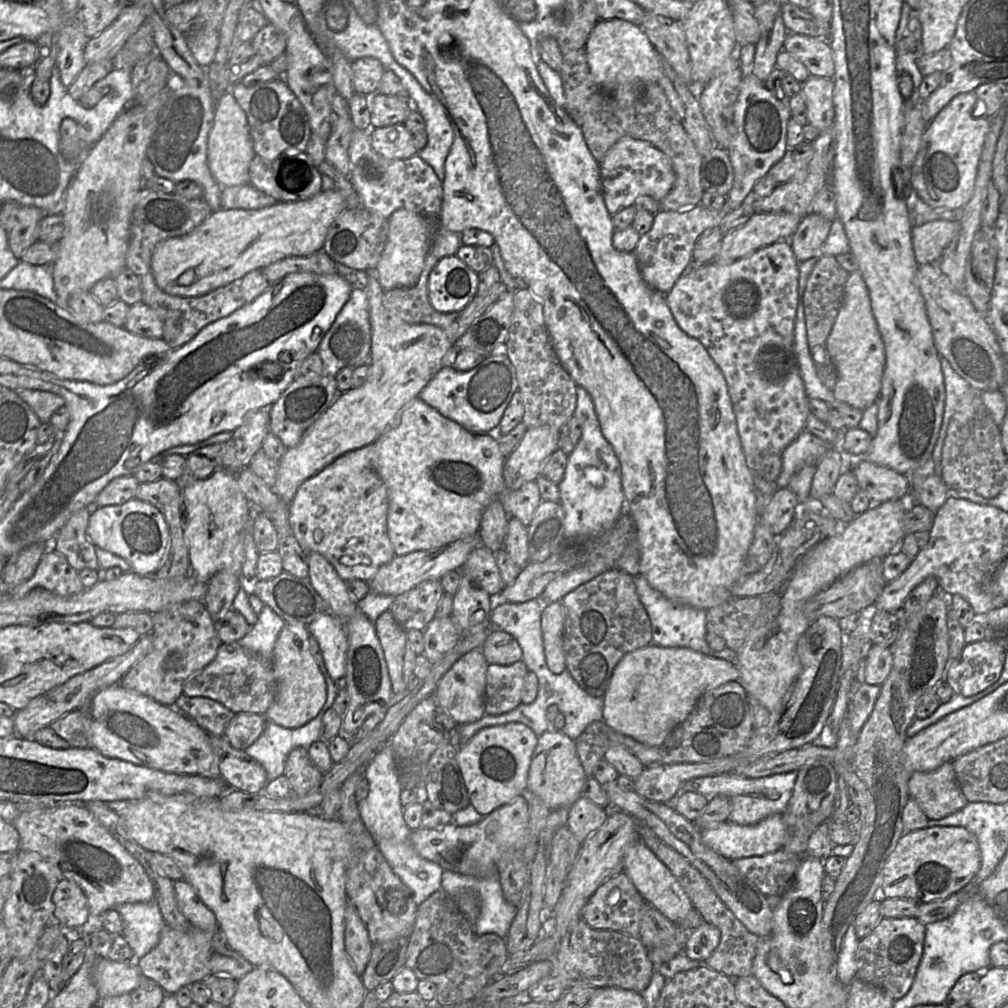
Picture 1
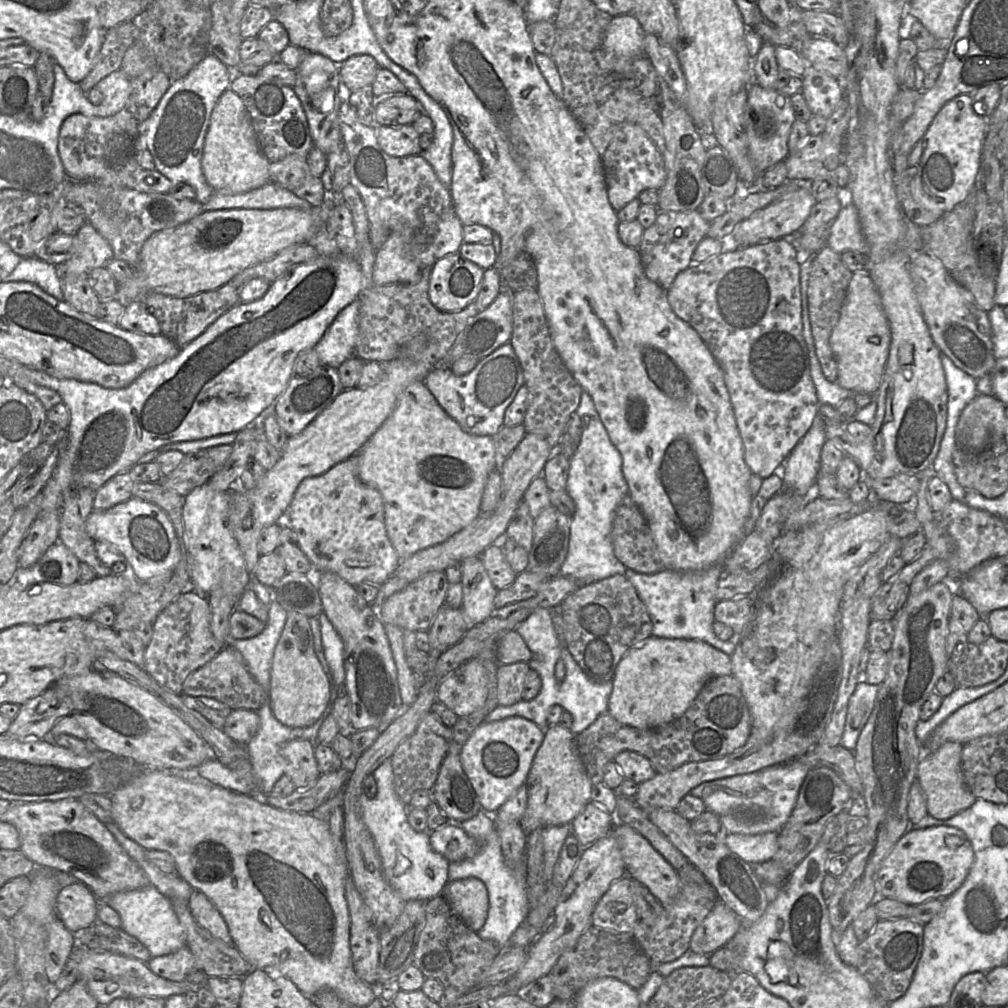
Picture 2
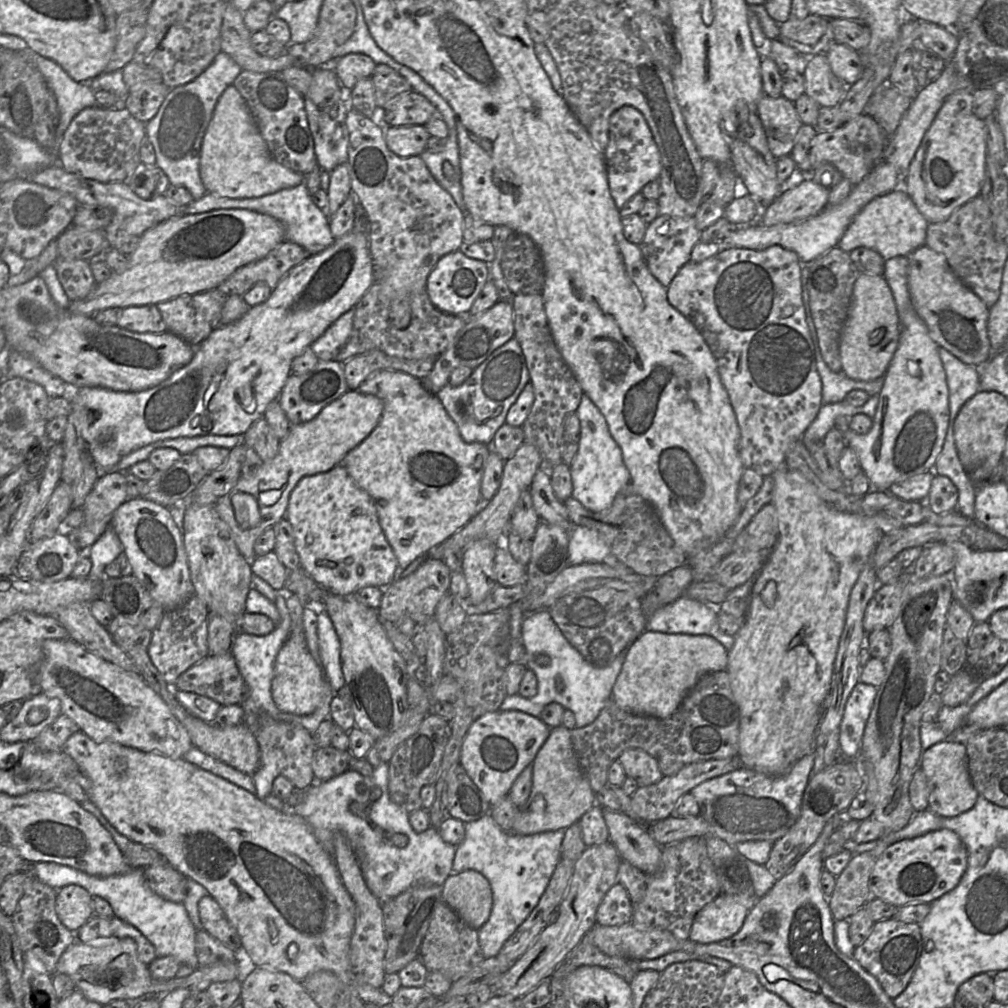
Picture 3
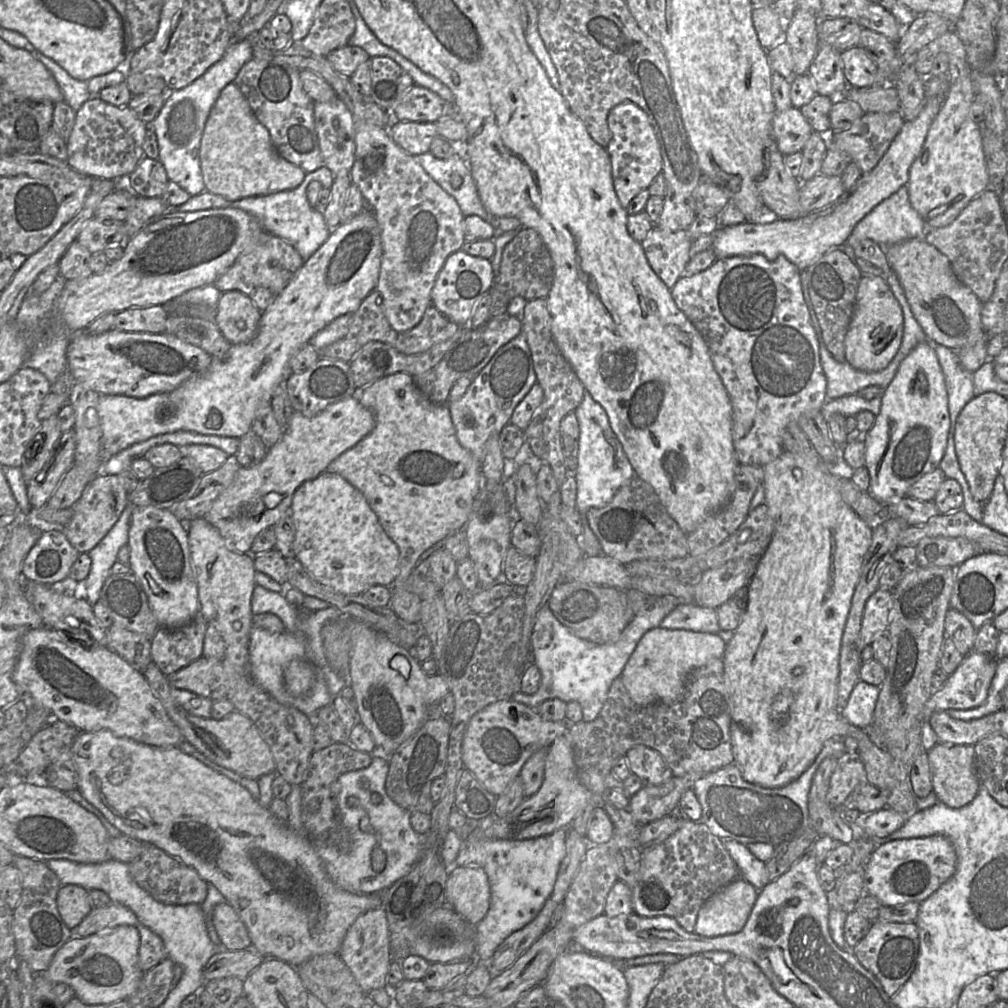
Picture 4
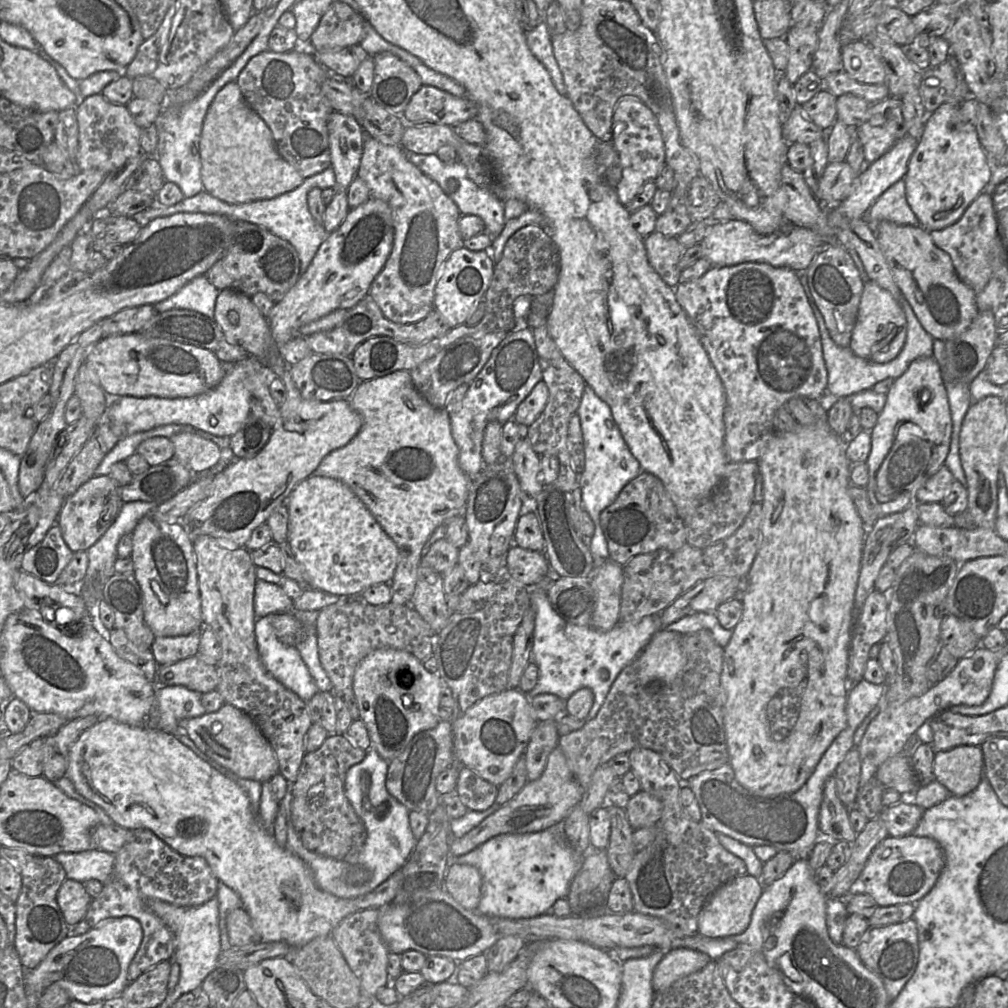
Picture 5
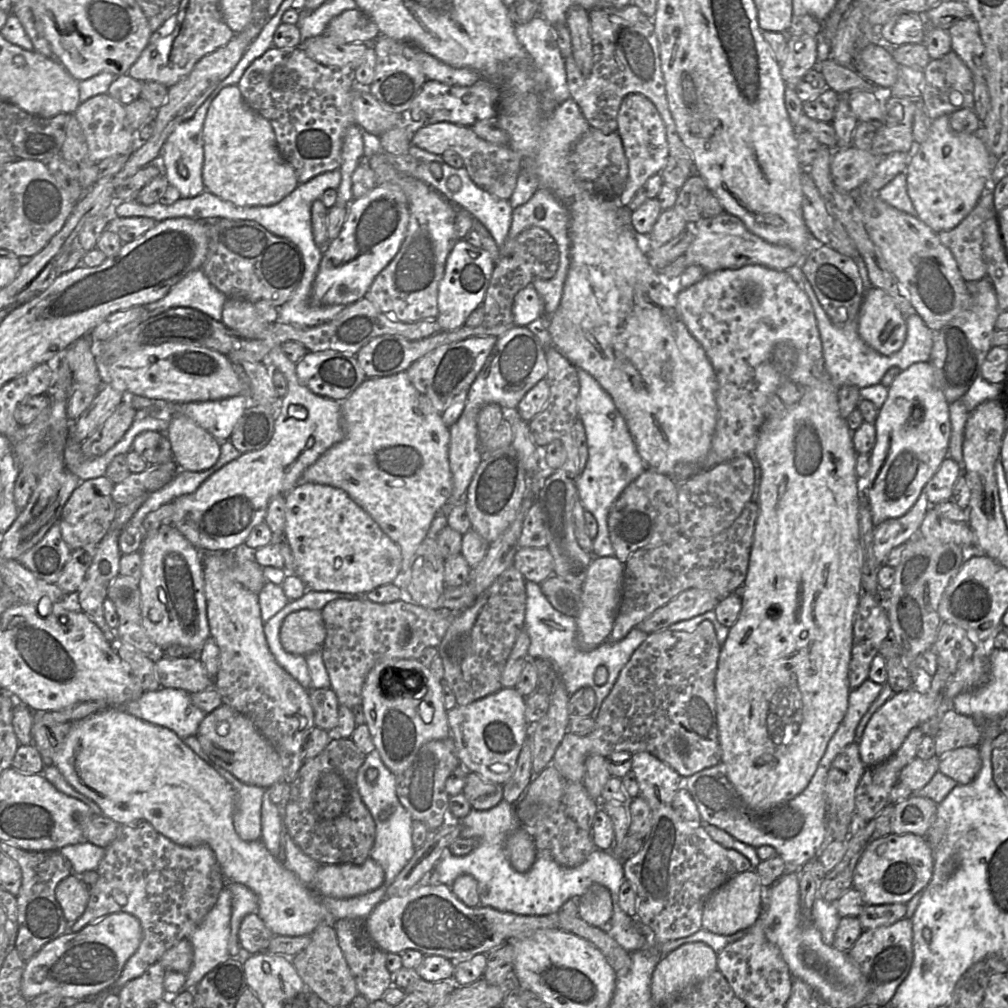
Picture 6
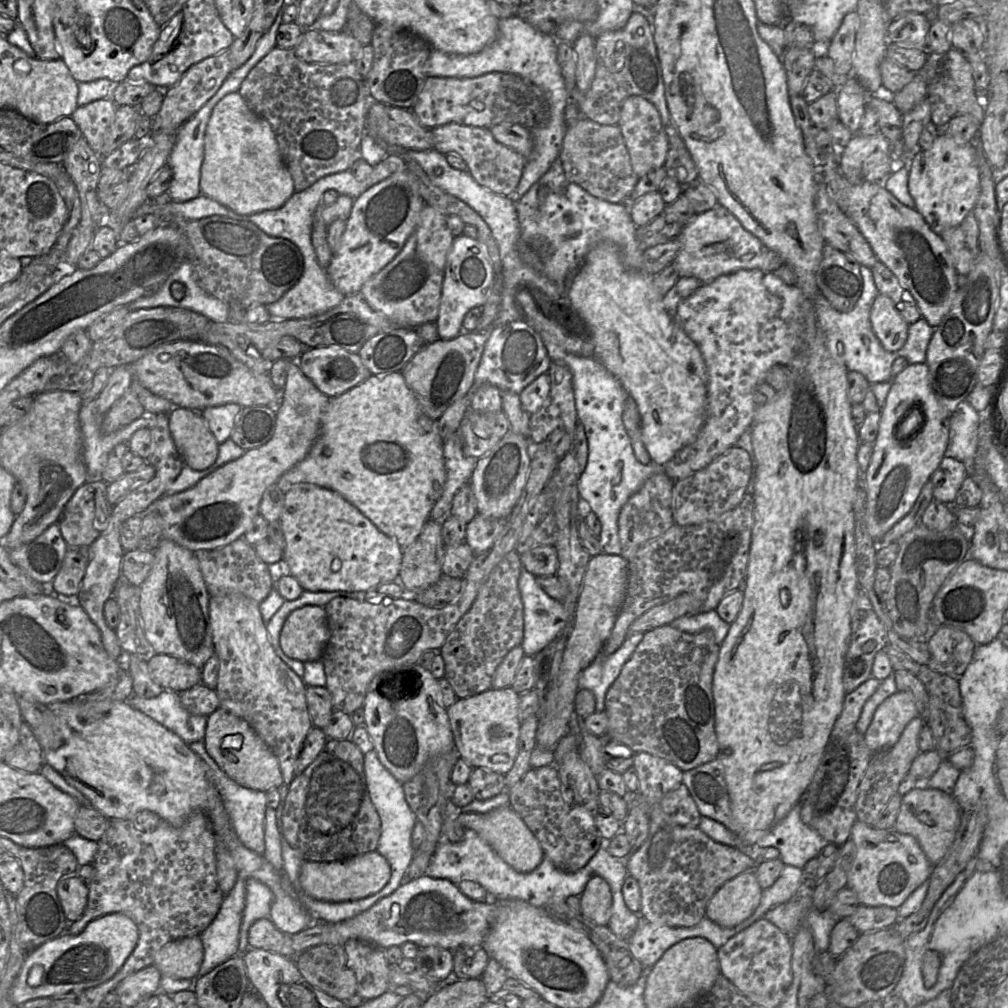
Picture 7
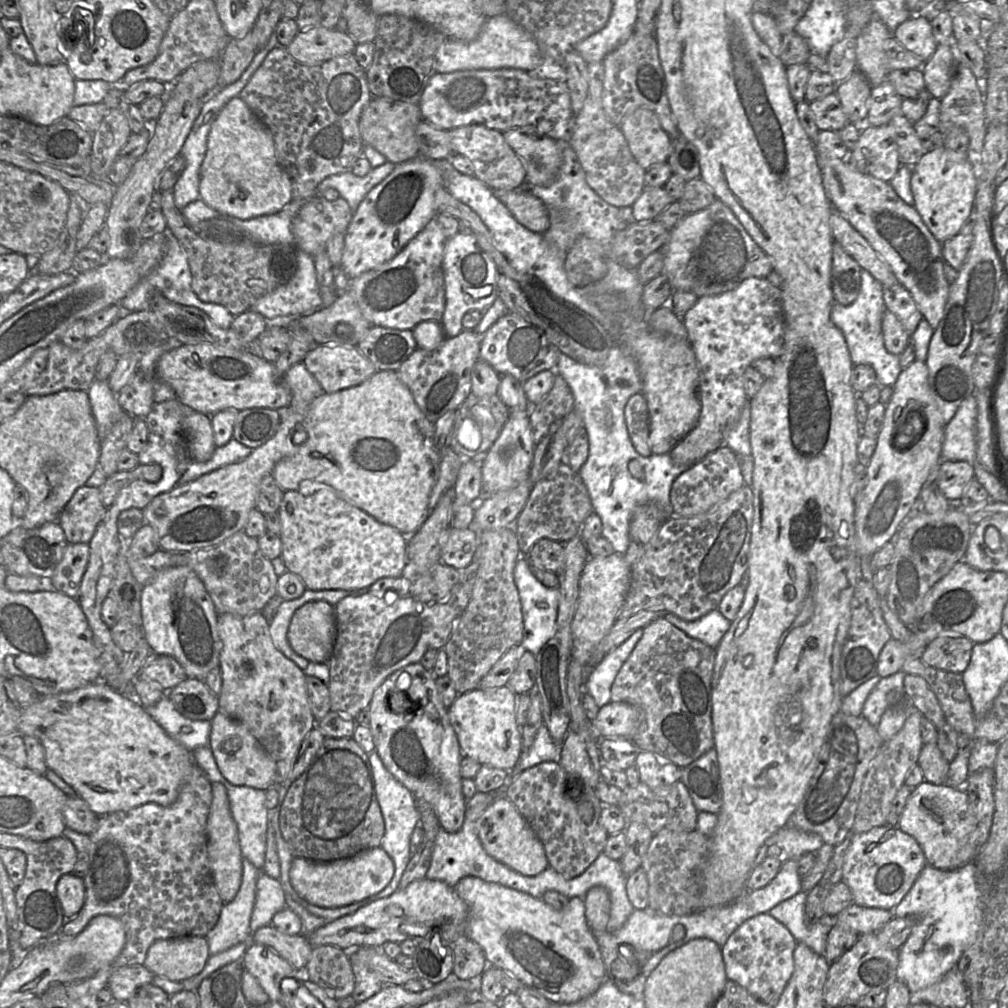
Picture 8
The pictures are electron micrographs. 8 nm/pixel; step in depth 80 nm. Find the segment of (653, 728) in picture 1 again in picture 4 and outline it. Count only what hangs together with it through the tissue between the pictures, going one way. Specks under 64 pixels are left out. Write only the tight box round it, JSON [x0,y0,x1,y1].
[620,628,726,705]

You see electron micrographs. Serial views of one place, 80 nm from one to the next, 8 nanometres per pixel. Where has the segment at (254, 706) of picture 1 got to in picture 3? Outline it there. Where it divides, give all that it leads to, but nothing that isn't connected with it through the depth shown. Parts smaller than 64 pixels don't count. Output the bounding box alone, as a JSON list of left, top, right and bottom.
[174,652,248,705]

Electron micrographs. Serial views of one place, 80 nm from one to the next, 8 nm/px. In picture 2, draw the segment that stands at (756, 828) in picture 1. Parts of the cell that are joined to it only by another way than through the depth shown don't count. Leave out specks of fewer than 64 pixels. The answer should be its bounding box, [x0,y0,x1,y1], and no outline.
[723,832,778,863]

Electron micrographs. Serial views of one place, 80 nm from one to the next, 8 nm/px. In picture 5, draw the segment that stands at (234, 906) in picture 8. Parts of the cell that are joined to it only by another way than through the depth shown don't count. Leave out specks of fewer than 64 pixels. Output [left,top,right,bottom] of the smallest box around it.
[148,897,222,1007]

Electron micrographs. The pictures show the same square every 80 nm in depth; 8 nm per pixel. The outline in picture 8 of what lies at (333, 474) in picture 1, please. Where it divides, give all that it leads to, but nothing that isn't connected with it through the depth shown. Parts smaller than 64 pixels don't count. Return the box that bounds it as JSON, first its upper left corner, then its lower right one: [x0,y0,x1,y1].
[278,480,408,589]

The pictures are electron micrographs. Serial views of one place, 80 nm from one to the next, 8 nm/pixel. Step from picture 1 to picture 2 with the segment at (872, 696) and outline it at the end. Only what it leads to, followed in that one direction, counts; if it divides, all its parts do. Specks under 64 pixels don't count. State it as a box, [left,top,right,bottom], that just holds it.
[840,681,879,754]

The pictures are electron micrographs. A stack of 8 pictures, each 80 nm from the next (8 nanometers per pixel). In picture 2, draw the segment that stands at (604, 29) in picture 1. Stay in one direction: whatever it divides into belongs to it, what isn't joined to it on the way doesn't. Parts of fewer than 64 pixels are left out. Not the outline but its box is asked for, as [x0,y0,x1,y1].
[601,14,644,60]

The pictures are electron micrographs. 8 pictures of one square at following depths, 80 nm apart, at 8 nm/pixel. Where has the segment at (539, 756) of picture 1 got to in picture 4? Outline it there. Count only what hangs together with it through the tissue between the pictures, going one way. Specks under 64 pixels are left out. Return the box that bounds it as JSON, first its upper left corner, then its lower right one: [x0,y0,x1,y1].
[479,735,592,840]

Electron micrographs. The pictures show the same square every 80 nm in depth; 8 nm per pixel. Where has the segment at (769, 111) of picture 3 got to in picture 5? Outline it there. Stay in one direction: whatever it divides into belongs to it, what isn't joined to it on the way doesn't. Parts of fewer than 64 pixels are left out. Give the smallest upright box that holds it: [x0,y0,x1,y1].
[782,107,827,144]

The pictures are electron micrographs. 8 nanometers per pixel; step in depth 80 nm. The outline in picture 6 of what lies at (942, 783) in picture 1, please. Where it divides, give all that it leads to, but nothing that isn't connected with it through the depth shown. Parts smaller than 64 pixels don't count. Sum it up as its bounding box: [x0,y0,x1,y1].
[938,746,982,785]

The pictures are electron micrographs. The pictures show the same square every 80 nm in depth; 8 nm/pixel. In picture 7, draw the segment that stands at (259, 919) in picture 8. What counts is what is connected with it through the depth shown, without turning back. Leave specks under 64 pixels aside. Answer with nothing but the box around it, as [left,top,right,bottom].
[238,878,273,955]

